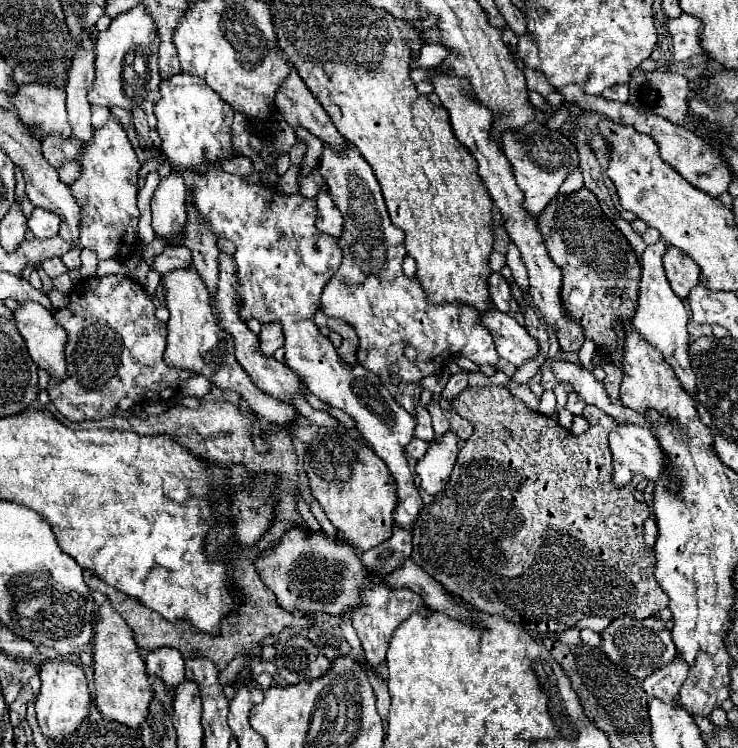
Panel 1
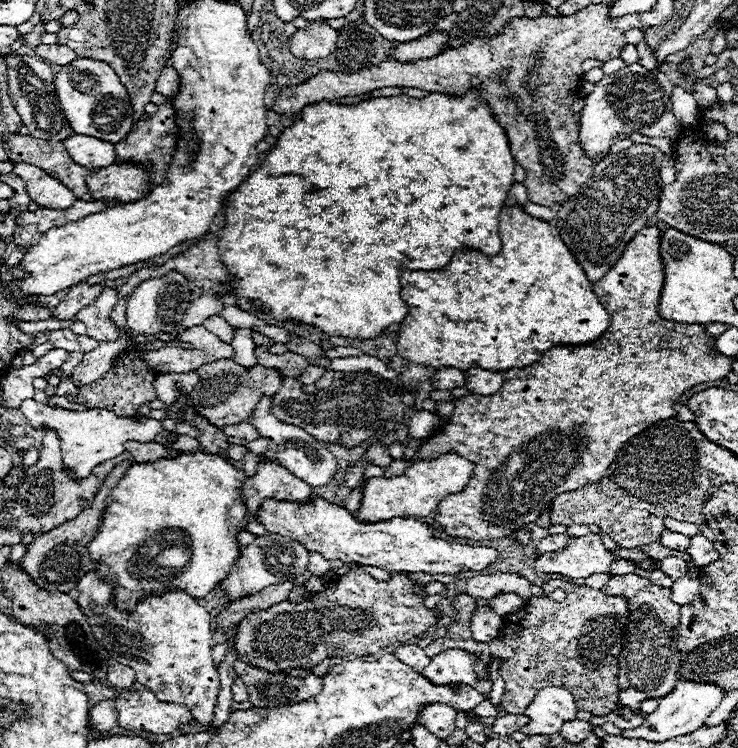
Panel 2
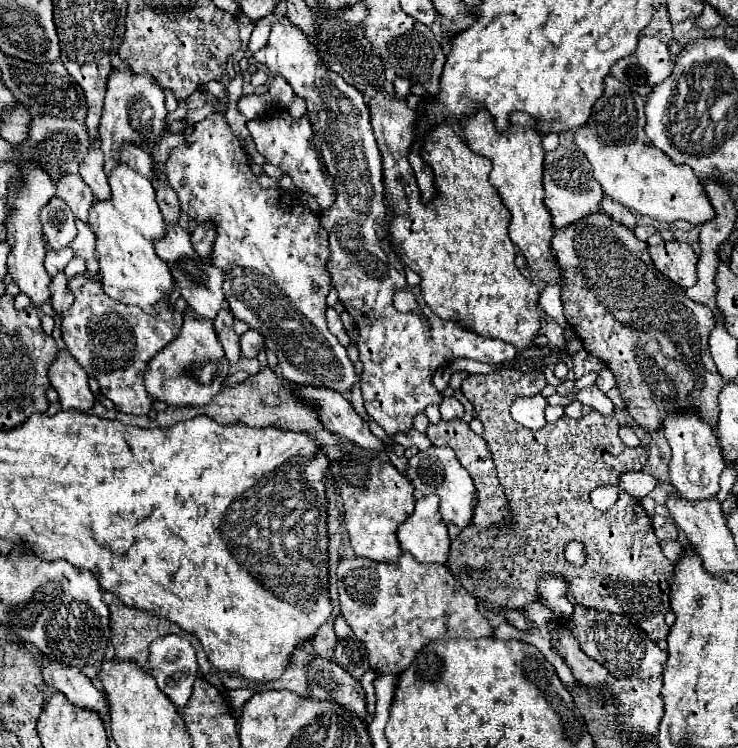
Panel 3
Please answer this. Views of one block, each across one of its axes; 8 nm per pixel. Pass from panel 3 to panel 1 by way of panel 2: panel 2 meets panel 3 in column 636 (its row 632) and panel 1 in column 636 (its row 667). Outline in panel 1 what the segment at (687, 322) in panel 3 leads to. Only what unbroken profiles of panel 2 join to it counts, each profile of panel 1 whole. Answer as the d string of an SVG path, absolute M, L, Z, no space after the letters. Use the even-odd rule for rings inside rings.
M582 188L574 194L568 194L568 196L556 196L540 212L538 226L542 230L544 244L548 248L550 258L562 270L560 298L562 298L566 316L582 326L584 338L594 340L596 348L602 354L610 356L610 354L618 352L620 338L618 338L618 332L614 330L614 326L620 326L622 322L630 322L638 310L638 284L640 284L642 264L640 264L634 248L630 248L630 242L626 240L626 236L622 236L622 232L612 224L612 220L602 212L596 196L586 188Z

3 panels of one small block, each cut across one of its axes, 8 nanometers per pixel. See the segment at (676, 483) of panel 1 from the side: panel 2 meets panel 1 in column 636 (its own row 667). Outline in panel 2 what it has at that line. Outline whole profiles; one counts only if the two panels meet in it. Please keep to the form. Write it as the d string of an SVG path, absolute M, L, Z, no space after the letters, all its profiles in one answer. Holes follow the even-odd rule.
M446 650L432 658L432 662L422 670L422 674L434 684L452 684L464 682L474 686L476 672L474 672L474 658L466 650Z

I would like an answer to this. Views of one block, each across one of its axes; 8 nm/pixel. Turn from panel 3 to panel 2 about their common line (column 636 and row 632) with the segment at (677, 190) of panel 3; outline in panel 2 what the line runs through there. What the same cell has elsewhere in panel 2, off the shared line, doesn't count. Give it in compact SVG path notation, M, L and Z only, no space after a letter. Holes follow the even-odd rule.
M94 570L80 578L74 594L94 636L108 648L114 660L132 666L136 680L148 686L162 702L184 704L190 708L196 722L212 722L220 688L218 668L212 658L212 616L196 602L196 598L184 592L146 596L136 606L134 614L128 616L110 604L112 590L108 584L98 580Z

